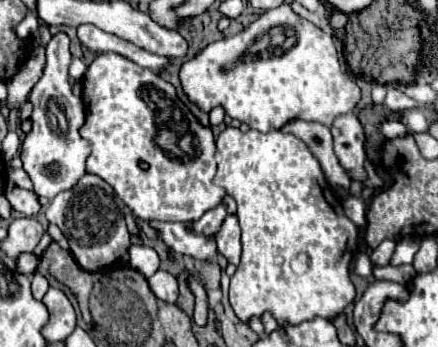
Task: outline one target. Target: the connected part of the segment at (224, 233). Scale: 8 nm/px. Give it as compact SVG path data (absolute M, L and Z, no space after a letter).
M227 215L221 223L221 229L211 235L211 239L217 243L217 253L225 255L229 263L237 265L241 255L241 243L239 243L239 223L235 215Z

